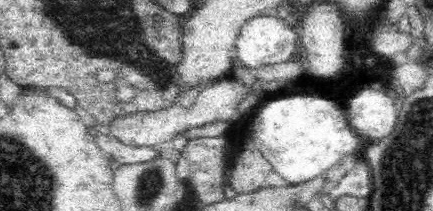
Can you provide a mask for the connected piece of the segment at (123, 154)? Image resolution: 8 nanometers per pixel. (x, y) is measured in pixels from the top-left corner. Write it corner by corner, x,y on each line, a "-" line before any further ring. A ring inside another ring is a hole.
97,131
93,140
108,157
115,159
120,164
144,161
155,153
150,145
130,145
114,137
111,132
104,135
104,133

